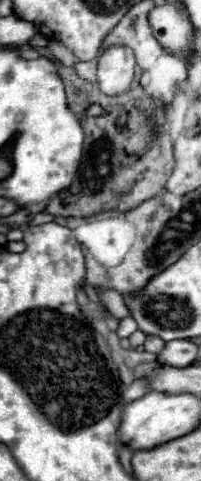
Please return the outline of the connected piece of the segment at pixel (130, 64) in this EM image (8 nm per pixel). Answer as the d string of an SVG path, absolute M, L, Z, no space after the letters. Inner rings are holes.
M113 45L99 55L97 81L105 95L119 95L135 79L135 55L131 47Z

